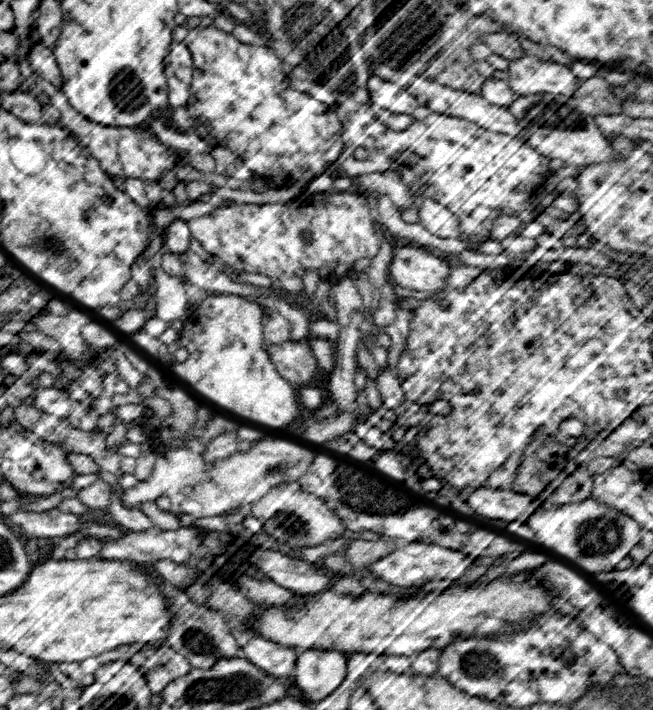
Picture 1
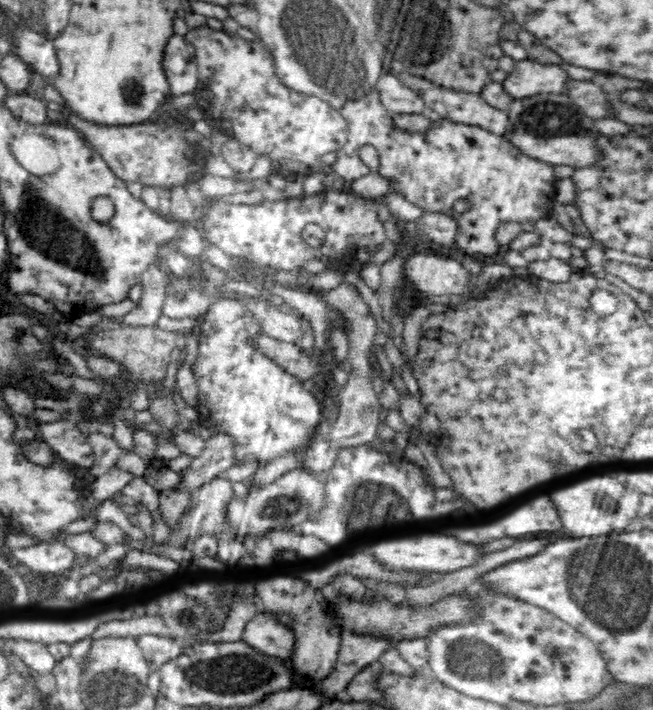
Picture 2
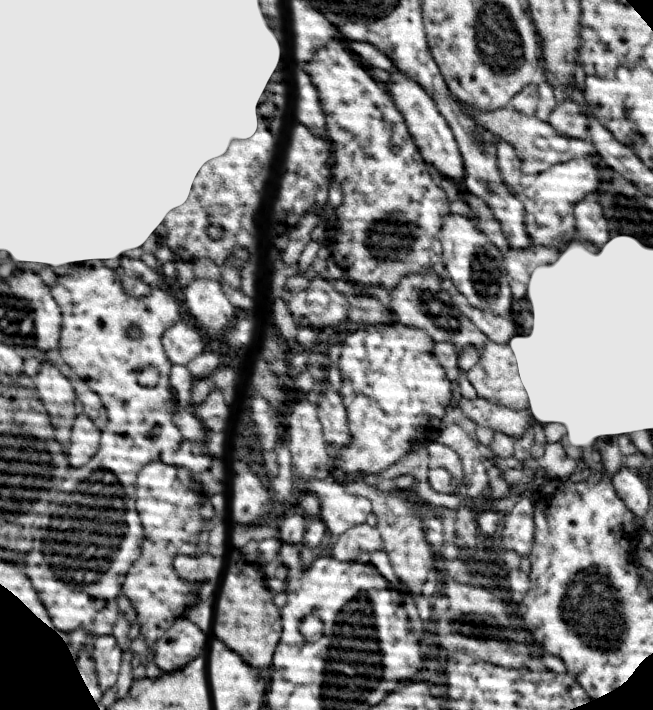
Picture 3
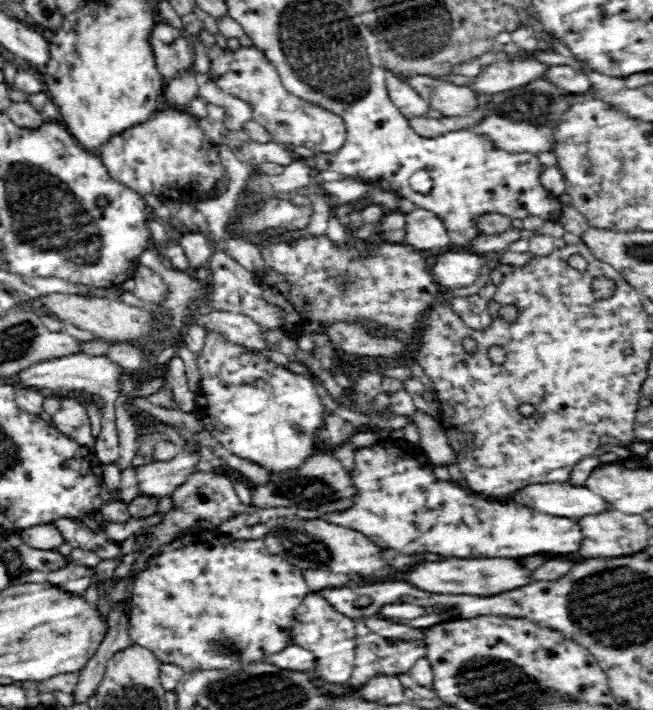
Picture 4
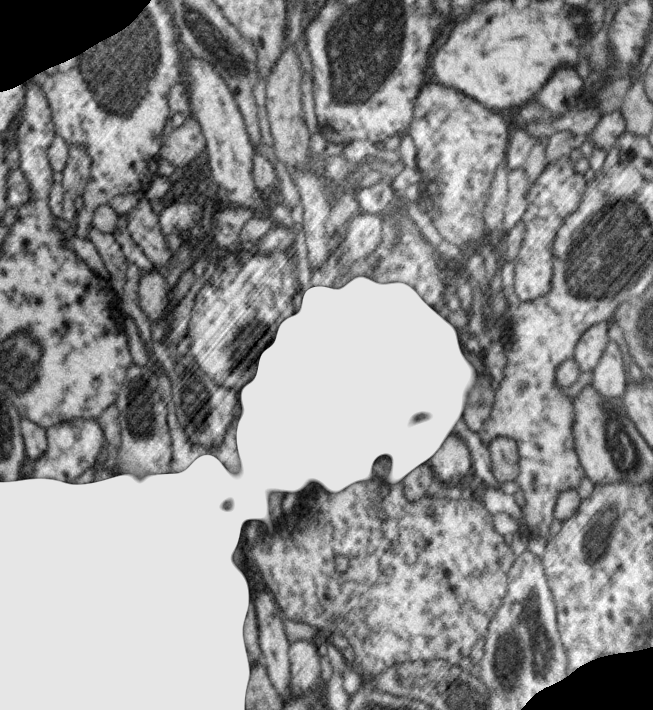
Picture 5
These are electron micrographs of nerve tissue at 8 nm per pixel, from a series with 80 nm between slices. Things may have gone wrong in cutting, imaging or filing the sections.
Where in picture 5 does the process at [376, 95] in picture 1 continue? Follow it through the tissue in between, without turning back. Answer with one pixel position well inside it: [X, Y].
[588, 349]

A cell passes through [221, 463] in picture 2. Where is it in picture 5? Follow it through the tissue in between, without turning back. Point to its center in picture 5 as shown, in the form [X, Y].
[143, 228]

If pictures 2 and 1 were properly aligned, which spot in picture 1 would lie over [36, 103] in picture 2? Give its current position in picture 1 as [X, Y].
[31, 105]

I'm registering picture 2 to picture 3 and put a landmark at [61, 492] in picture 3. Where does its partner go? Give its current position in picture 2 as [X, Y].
[371, 51]

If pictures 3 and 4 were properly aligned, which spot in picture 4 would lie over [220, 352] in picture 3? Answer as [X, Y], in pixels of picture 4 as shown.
[403, 250]

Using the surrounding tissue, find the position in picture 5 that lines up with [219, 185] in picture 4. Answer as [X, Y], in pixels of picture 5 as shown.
[449, 196]

